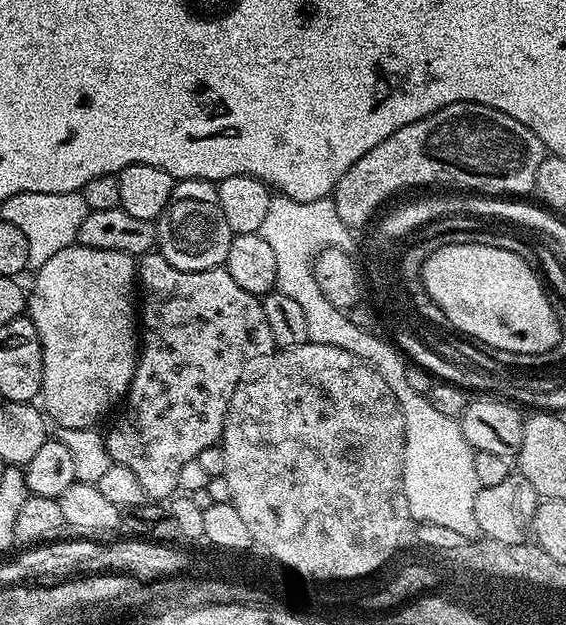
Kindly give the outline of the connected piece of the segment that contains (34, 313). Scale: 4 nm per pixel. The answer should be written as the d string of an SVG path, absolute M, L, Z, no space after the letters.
M77 243L69 245L64 251L56 251L48 263L44 263L34 276L34 286L28 289L28 315L40 335L42 354L44 355L44 375L42 376L42 391L40 405L47 418L58 424L59 430L63 429L93 429L98 420L113 407L121 402L130 391L130 384L134 378L134 369L138 365L140 345L136 340L136 261L129 253L120 251L104 251L96 247L84 247Z

